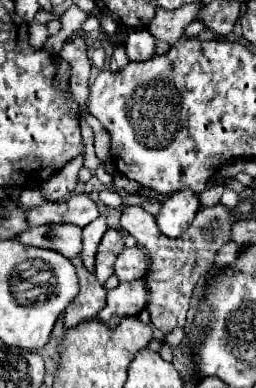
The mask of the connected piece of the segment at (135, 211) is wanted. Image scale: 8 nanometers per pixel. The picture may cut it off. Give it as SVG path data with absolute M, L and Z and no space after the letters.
M221 202L209 208L199 208L193 224L179 238L167 238L159 232L155 224L155 216L151 216L141 206L127 206L121 216L121 228L137 238L139 246L151 258L149 274L145 276L149 288L149 304L147 310L151 314L151 324L159 328L165 336L175 328L185 328L185 314L189 310L189 298L201 278L215 266L215 258L219 248L223 248L231 240L231 228L237 220L233 212Z

